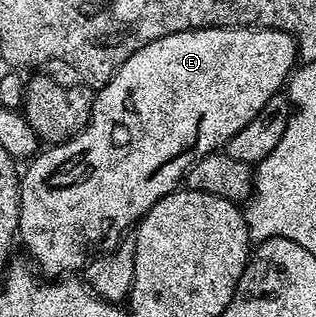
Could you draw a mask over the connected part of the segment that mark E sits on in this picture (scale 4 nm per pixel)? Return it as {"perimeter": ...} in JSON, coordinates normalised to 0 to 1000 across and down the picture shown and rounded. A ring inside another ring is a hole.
{"perimeter":[[[649,88],[646,95],[589,95],[560,101],[547,114],[522,114],[509,126],[484,126],[459,139],[459,151],[434,151],[408,189],[370,215],[370,227],[335,265],[310,274],[301,297],[301,322],[288,334],[288,375],[275,382],[275,401],[244,429],[231,429],[212,448],[152,457],[127,470],[108,498],[82,514],[85,539],[70,539],[60,565],[60,732],[57,760],[73,763],[82,811],[117,842],[127,868],[174,883],[190,871],[225,871],[234,858],[259,855],[263,842],[288,823],[294,804],[335,801],[342,789],[361,789],[396,741],[528,612],[544,612],[557,593],[589,565],[604,521],[636,505],[655,486],[703,476],[734,429],[763,416],[864,300],[899,281],[902,262],[918,249],[940,208],[940,161],[934,129],[921,107],[886,95],[741,95],[737,88]]]}

